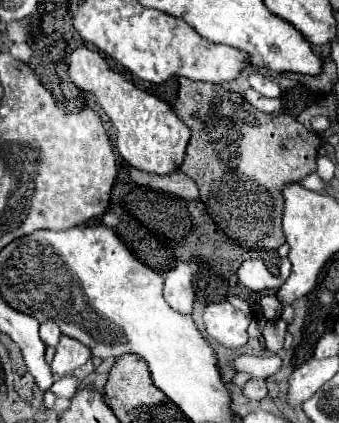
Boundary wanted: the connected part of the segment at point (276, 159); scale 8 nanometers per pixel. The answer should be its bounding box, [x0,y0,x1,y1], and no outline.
[174,78,320,248]

